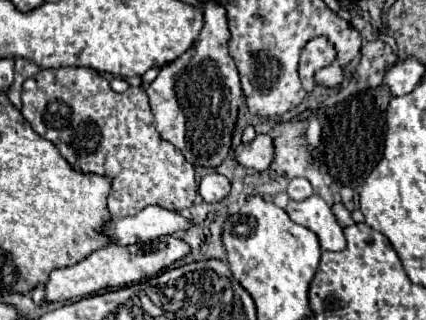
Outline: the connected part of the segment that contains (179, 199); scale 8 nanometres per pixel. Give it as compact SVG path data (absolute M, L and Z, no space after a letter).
M90 68L40 70L22 84L22 116L36 134L56 144L64 160L74 170L106 176L112 182L108 196L108 212L112 218L134 216L146 206L162 206L166 210L182 210L192 206L196 198L194 166L186 162L184 154L174 144L162 140L154 130L154 114L142 86L130 86L126 92L118 94L110 88L106 76Z

